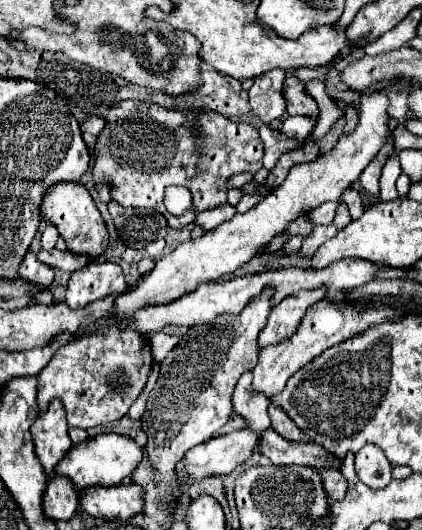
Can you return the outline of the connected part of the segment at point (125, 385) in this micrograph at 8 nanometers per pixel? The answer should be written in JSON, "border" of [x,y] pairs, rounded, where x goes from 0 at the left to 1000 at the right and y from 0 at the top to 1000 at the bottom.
{"border":[[[263,617],[178,640],[173,647],[140,655],[111,692],[88,708],[92,779],[111,775],[126,753],[140,753],[154,768],[164,806],[216,809],[282,794],[339,738],[358,689],[353,643],[310,621]]]}

